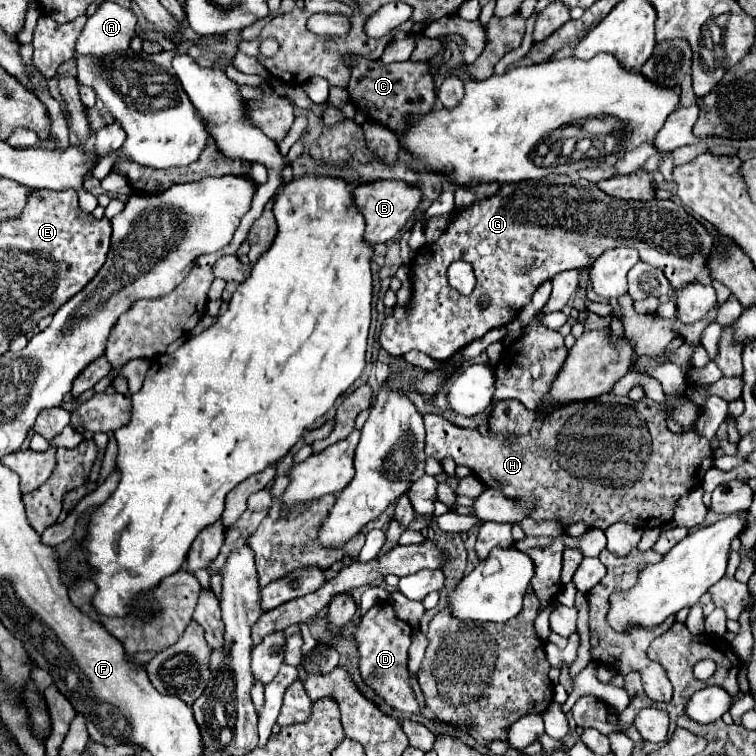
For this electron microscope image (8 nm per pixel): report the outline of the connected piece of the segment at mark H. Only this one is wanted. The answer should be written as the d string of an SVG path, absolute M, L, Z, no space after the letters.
M612 393L608 395L600 395L598 399L590 399L590 401L582 401L582 403L570 403L570 405L564 405L564 407L556 407L554 411L550 411L546 417L542 419L536 419L536 413L528 411L526 407L522 407L522 403L514 401L514 399L504 399L504 401L496 401L494 409L492 409L492 415L490 415L490 421L488 421L488 433L486 435L480 435L476 433L474 429L462 429L462 427L456 427L452 425L450 421L446 421L442 415L432 415L432 413L426 413L424 415L424 427L426 427L426 455L428 457L434 457L438 461L442 461L444 457L452 457L456 461L456 465L464 465L468 469L472 469L472 473L486 485L486 487L492 487L492 489L498 489L502 491L506 497L534 497L536 499L536 507L532 511L532 519L558 519L564 527L576 523L576 521L582 521L586 527L594 527L594 529L606 529L610 527L612 523L618 523L618 521L624 521L624 523L630 523L638 529L654 529L654 527L662 527L664 523L672 521L672 515L674 515L674 507L676 507L676 501L692 491L692 489L698 489L702 485L702 479L704 479L704 473L714 467L714 455L712 455L712 447L710 447L710 441L706 437L702 437L698 431L684 431L684 433L672 433L668 427L666 427L666 411L664 411L664 405L662 403L656 403L652 399L642 399L642 401L630 401L628 397L616 397Z

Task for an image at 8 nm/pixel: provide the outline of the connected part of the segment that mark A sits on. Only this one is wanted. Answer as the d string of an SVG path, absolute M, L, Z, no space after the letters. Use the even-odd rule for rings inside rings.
M112 1L100 3L78 37L74 59L88 55L100 63L116 51L126 51L130 47L130 39L134 37L134 27L136 15L130 9L124 9Z

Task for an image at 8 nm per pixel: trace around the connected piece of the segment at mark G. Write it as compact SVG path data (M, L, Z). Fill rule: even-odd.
M546 175L530 183L510 183L502 185L494 197L474 201L464 209L456 209L450 227L436 243L426 243L418 249L410 263L412 281L412 303L404 319L386 315L382 331L378 335L380 347L388 355L404 355L410 349L418 349L436 361L448 361L474 339L480 339L486 331L506 326L518 311L530 303L532 293L554 275L568 269L590 267L604 251L614 247L634 247L640 261L650 263L664 271L672 289L682 289L684 285L696 281L698 273L706 269L706 259L710 255L712 237L708 231L690 215L678 201L670 199L650 199L650 201L624 201L614 199L598 189L596 183L570 175ZM454 261L466 261L472 265L476 275L476 287L470 295L458 293L450 287L446 279L446 269ZM490 295L490 307L480 309L478 299Z

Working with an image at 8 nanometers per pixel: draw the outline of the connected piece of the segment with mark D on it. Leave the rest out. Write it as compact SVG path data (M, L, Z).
M388 603L374 605L354 631L354 641L358 647L358 671L362 681L368 687L372 687L374 693L382 697L388 707L402 713L420 715L422 709L416 701L414 689L410 687L410 677L406 671L410 637L412 637L412 627L404 621L398 621L394 615L394 609Z

